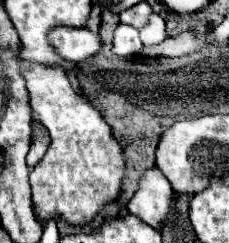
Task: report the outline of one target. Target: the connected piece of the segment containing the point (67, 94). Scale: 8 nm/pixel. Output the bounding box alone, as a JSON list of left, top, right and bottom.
[16,50,124,224]

